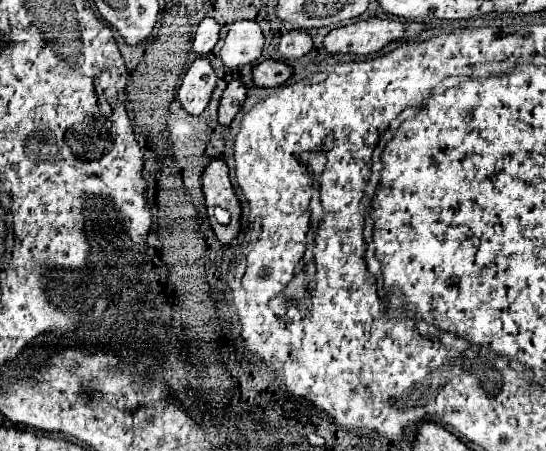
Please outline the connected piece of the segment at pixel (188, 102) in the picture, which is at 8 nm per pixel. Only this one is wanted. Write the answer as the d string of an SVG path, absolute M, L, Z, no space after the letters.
M198 57L186 71L182 85L178 89L178 99L190 115L200 115L216 87L216 75L206 57Z

